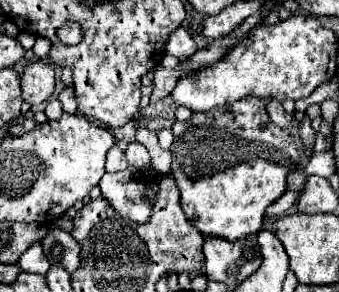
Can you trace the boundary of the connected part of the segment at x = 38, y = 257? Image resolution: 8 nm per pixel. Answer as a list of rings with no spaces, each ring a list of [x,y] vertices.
[[[40,242],[32,244],[32,246],[20,256],[18,266],[20,266],[22,272],[34,272],[31,274],[42,274],[42,276],[48,274],[48,270],[50,270],[50,262],[46,260],[46,256],[44,256],[44,252],[42,252]]]

